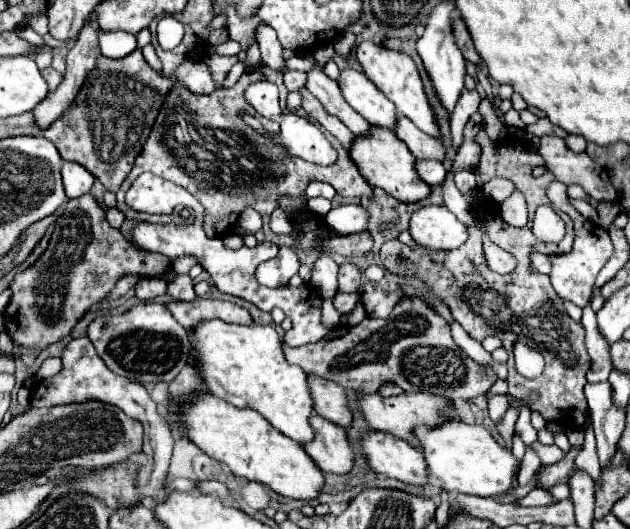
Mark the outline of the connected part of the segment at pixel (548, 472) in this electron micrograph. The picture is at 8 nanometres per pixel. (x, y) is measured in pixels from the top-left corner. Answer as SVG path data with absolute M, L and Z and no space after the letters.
M571 448L569 454L565 454L565 458L553 466L545 466L543 468L543 474L541 474L541 480L539 480L539 486L541 488L549 488L553 484L559 484L559 482L567 482L569 480L569 474L573 470L573 458L577 456L577 448Z

